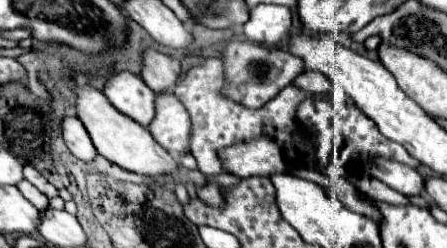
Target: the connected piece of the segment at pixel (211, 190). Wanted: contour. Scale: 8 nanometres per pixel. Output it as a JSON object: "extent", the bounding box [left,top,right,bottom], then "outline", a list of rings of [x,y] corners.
{"extent":[196,183,222,205],"outline":[[[206,183],[206,185],[198,187],[196,193],[208,205],[222,205],[222,195],[218,191],[218,185],[214,185],[214,183]]]}

